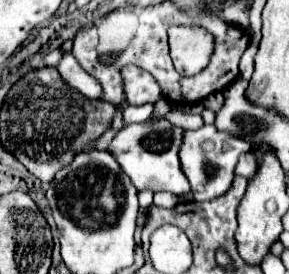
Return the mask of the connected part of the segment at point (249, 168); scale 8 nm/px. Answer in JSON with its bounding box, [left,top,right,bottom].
[236,154,258,178]

